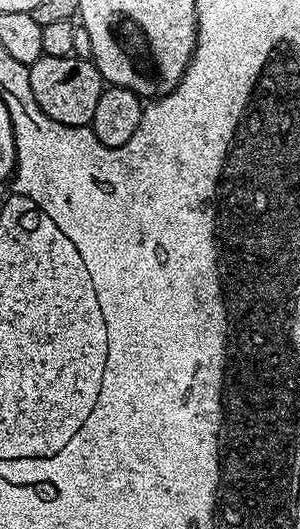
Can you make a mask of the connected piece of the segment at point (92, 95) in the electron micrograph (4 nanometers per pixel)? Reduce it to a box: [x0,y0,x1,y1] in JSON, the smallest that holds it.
[29,55,105,128]

